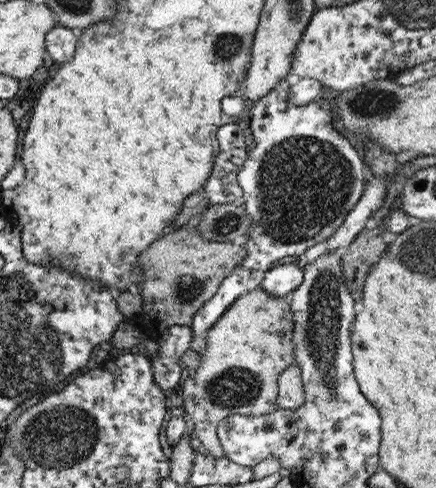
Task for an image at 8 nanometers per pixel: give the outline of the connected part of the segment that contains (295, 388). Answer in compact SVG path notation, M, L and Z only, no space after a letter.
M297 364L287 367L278 380L278 403L280 409L295 410L305 402L302 372Z

